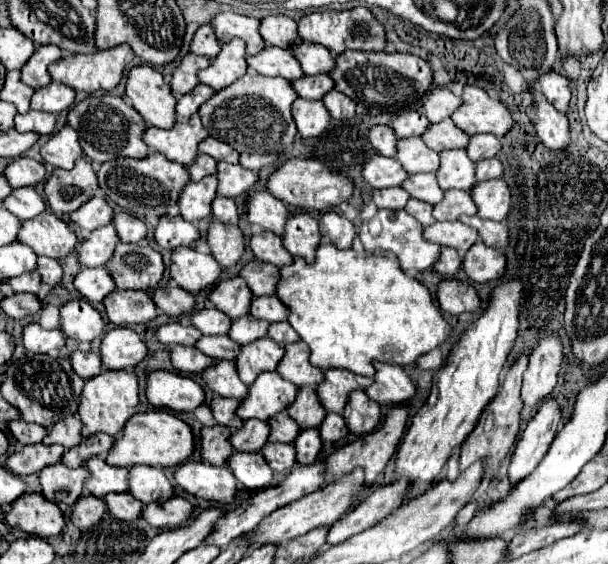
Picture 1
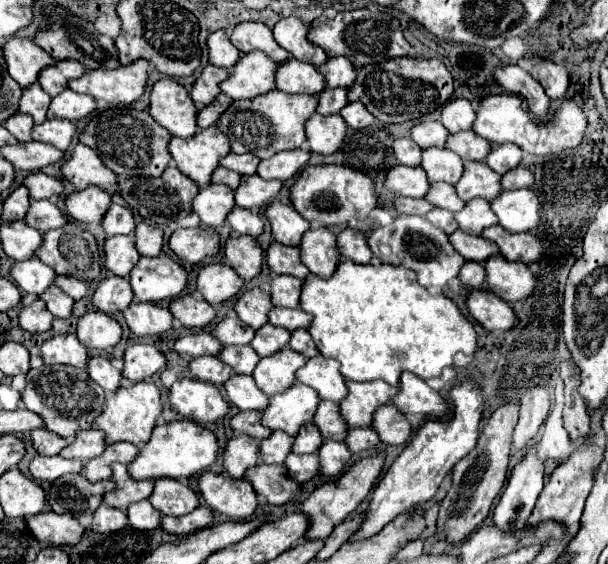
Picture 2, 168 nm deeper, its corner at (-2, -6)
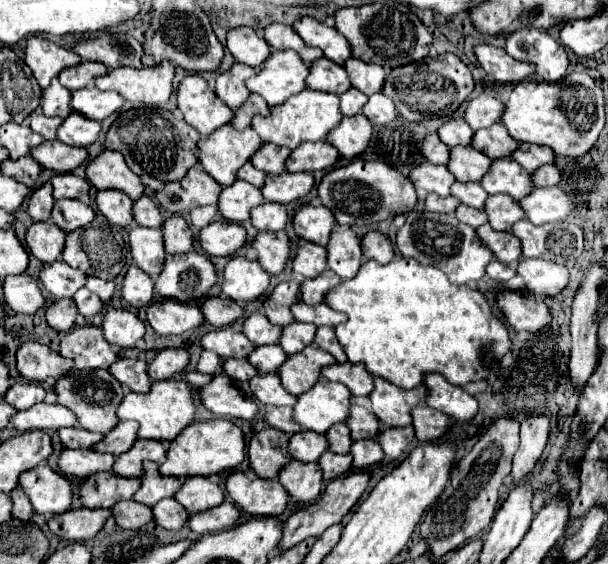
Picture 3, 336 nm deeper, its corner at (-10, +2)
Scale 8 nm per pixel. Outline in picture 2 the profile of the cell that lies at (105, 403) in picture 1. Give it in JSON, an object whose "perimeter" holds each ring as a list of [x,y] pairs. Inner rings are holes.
{"perimeter":[[[140,382],[140,384],[130,384],[128,388],[122,386],[114,396],[110,396],[106,400],[104,412],[96,418],[94,426],[106,432],[108,444],[130,442],[136,446],[144,446],[158,424],[160,414],[162,414],[162,402],[160,402],[158,386],[154,382]]]}

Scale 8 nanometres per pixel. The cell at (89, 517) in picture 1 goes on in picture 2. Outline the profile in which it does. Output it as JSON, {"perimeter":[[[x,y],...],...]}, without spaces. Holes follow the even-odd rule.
{"perimeter":[[[102,504],[96,512],[94,512],[94,520],[92,520],[92,530],[100,532],[100,534],[110,534],[110,532],[120,532],[128,526],[128,516],[122,510],[116,510],[108,504]]]}

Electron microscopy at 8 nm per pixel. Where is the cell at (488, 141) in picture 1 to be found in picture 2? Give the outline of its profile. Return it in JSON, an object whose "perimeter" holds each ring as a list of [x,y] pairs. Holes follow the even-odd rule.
{"perimeter":[[[498,144],[486,158],[486,164],[498,174],[506,174],[508,170],[520,166],[520,162],[522,162],[522,148],[518,148],[516,144]]]}

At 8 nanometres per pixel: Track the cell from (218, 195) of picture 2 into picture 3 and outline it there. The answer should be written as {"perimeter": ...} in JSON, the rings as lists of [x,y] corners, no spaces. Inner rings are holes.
{"perimeter":[[[236,180],[232,186],[224,188],[218,198],[218,212],[230,222],[244,222],[248,220],[248,212],[262,204],[262,194],[256,186]]]}

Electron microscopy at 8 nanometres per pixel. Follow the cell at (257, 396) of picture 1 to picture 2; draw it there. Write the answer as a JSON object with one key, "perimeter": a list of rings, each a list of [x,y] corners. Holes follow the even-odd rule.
{"perimeter":[[[296,382],[288,392],[270,398],[268,410],[262,412],[262,424],[270,430],[282,430],[290,436],[296,436],[304,424],[312,422],[318,404],[318,392]]]}

